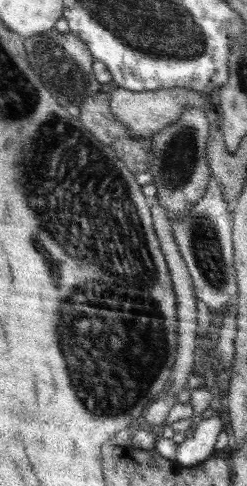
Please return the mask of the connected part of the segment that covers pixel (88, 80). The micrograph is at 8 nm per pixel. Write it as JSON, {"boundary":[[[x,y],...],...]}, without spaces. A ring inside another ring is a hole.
{"boundary":[[[52,29],[24,39],[24,47],[28,53],[28,63],[34,69],[34,73],[38,75],[38,79],[42,81],[42,85],[54,97],[62,97],[62,99],[58,99],[60,105],[72,103],[70,107],[76,110],[86,97],[100,92],[101,84],[95,79],[93,73],[94,59],[86,44],[78,36],[70,32],[64,33]]]}

